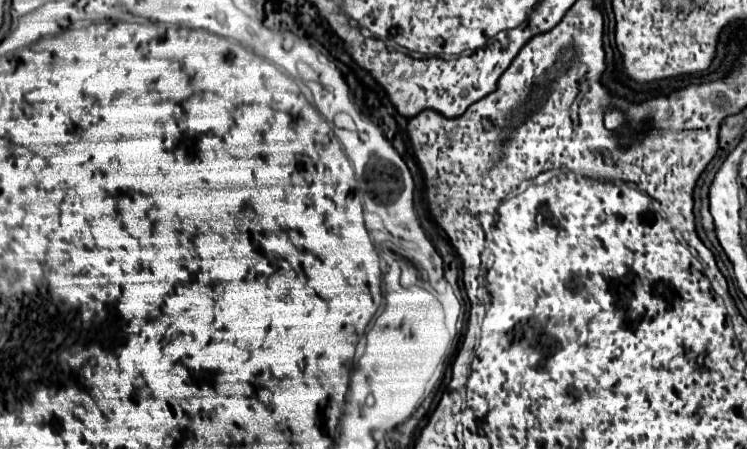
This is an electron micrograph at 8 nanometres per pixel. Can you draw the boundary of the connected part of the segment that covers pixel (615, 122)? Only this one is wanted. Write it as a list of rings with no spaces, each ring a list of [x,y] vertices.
[[[611,110],[611,112],[605,114],[605,128],[607,128],[607,130],[619,130],[623,122],[625,122],[625,118],[623,118],[623,114],[617,112],[617,110]]]

